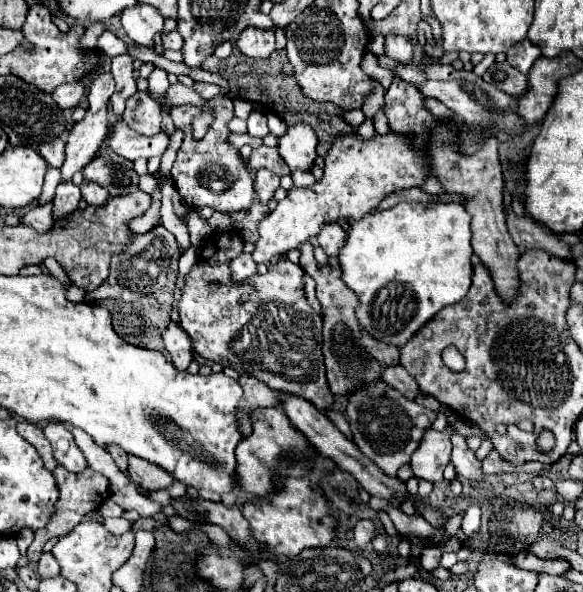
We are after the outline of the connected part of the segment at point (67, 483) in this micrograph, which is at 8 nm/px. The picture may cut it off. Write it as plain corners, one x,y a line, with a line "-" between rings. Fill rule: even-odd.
58,465
54,469
54,479
60,487
60,499
58,499
58,511
56,515
52,517
52,523
48,523
48,527
36,531
36,537
32,541
32,545
28,547
28,557
30,557
30,565
36,565
38,559
40,559
40,553
42,553
42,547
48,539
52,537
62,537
66,535
68,531
72,531
72,527
76,527
88,511
96,511
100,507
100,503
104,503
104,499
108,499
108,479
94,471
92,467
86,467
84,471
80,473
72,473
72,471
66,471
62,465

